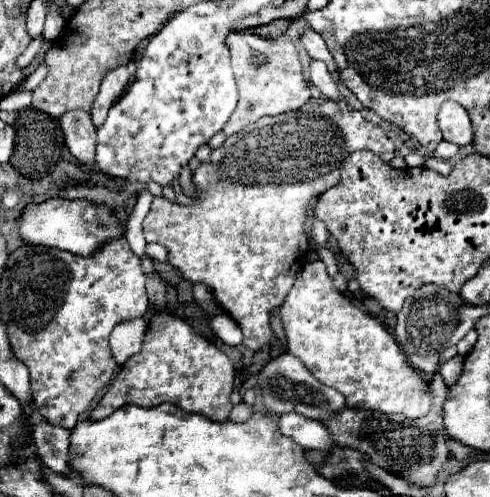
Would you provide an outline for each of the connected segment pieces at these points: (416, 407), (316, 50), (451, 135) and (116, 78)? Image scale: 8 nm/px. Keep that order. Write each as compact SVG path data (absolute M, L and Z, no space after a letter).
M310 261L302 267L302 271L296 275L290 293L286 295L286 301L280 305L280 317L282 325L286 327L288 353L298 357L320 383L340 391L346 399L346 407L400 413L408 419L418 419L430 411L430 385L416 373L414 367L408 365L400 345L382 327L382 323L378 323L376 317L354 307L346 295L338 293L332 287L332 279L328 277L326 265L322 261Z
M310 27L304 29L302 35L300 35L300 41L302 41L304 49L308 51L308 55L310 55L312 59L316 59L316 61L324 61L326 67L328 67L328 71L336 71L336 63L334 63L330 51L328 51L324 39L322 39L314 29L310 29Z
M446 101L438 113L438 125L446 141L456 145L470 145L474 139L470 117L464 107L454 101Z
M132 59L132 61L128 61L128 65L122 65L120 69L114 69L104 77L104 81L100 85L100 93L92 107L92 123L96 129L104 123L108 109L122 97L126 85L134 77L134 73L136 73L136 61Z

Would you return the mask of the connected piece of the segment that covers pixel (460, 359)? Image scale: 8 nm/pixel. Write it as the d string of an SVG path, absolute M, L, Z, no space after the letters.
M456 355L456 357L452 357L440 365L440 375L446 381L446 385L452 385L460 377L462 363L464 363L464 355Z

